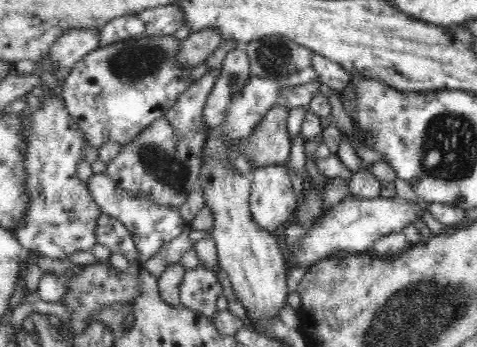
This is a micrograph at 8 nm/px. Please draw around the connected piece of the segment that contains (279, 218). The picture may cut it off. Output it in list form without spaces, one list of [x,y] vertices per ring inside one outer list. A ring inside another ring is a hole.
[[[264,166],[251,170],[246,177],[251,182],[249,209],[256,224],[270,232],[286,224],[299,205],[287,168]]]

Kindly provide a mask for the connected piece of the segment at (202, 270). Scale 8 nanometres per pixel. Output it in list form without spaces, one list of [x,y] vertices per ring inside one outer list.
[[[198,265],[188,269],[183,276],[180,286],[181,304],[190,310],[196,310],[209,319],[218,312],[217,298],[222,295],[222,288],[214,271]]]

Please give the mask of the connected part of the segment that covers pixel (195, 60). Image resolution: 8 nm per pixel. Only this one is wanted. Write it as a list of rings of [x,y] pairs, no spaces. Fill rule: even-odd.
[[[214,29],[194,31],[181,42],[177,61],[181,66],[198,66],[206,61],[222,41],[222,33]]]

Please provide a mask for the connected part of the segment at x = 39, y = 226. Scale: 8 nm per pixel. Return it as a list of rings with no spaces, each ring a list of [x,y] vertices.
[[[50,91],[48,97],[40,94],[40,99],[43,100],[43,108],[31,110],[28,107],[24,110],[24,170],[30,208],[14,233],[25,253],[31,251],[54,260],[64,260],[78,250],[90,252],[92,246],[96,246],[96,222],[102,218],[102,211],[87,185],[76,177],[76,169],[85,150],[82,131],[66,110],[63,98]]]

